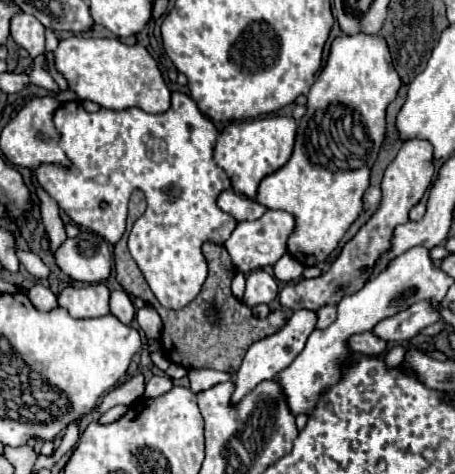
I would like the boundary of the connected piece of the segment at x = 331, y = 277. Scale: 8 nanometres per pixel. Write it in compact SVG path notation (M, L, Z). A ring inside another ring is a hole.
M413 139L411 143L405 143L393 163L387 167L381 189L383 189L383 201L379 209L373 213L373 217L359 229L359 233L343 247L337 261L329 267L327 273L323 273L317 279L299 279L293 283L287 283L279 295L279 302L283 307L291 311L309 309L315 311L321 305L337 305L345 295L357 293L369 279L373 265L391 249L391 237L397 225L403 225L409 221L409 209L415 207L423 193L427 191L429 183L433 179L433 163L431 163L431 145L423 143L419 139Z

